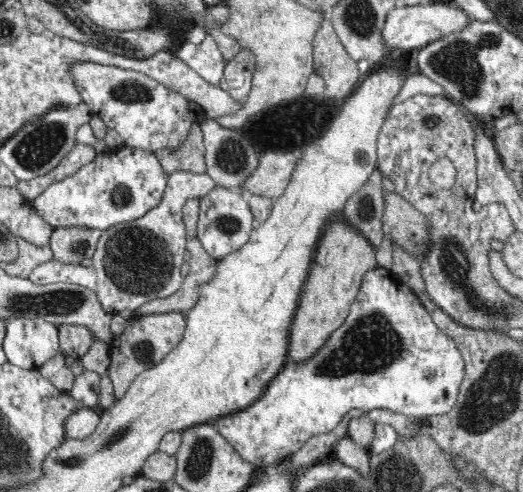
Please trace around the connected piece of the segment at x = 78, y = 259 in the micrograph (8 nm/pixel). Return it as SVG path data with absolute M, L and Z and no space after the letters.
M68 225L53 230L49 247L63 264L84 265L93 260L103 231L87 226Z

